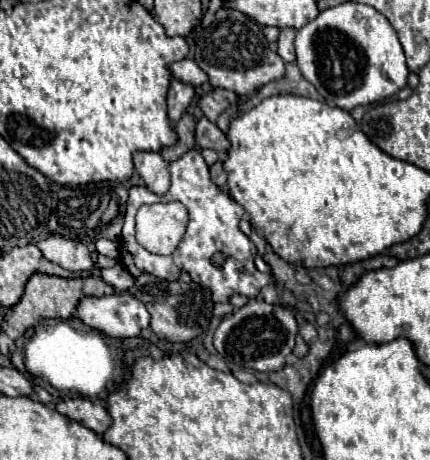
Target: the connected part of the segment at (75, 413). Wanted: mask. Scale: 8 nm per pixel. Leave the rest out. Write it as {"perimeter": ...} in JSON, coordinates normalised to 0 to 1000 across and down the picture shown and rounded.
{"perimeter":[[[153,865],[140,878],[130,878],[130,891],[163,913],[177,913],[223,939],[228,948],[242,943],[242,935],[256,926],[260,909],[251,904],[247,887],[237,878],[219,878],[200,865]]]}

